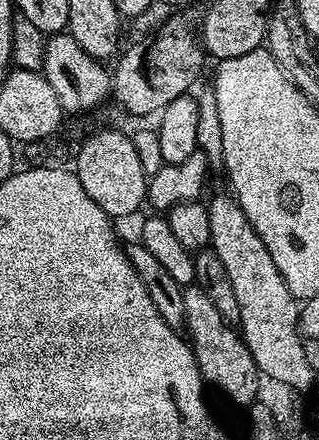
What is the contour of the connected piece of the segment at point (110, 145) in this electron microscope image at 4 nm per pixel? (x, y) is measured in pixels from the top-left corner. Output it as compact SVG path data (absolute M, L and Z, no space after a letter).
M108 128L105 132L96 132L84 140L84 145L76 152L74 171L78 182L82 182L82 190L102 206L109 218L128 216L145 203L148 195L148 177L142 170L142 161L138 158L138 150L134 150L134 142L126 131L115 132Z

